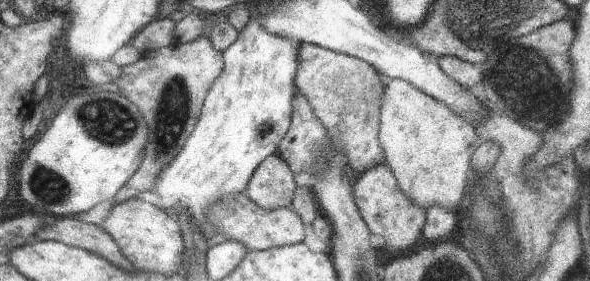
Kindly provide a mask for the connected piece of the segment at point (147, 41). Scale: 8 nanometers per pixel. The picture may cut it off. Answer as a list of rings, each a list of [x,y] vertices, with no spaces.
[[[169,17],[167,19],[155,20],[155,22],[151,22],[146,27],[143,27],[142,31],[129,44],[141,54],[160,50],[176,41],[176,37],[173,35],[175,26],[175,22]]]

